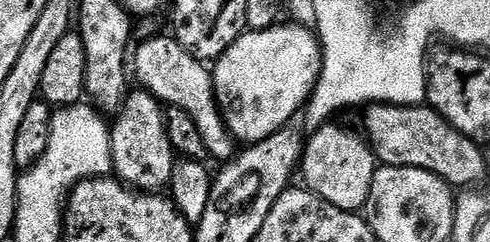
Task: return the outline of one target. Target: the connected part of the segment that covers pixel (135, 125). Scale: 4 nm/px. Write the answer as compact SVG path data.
M145 88L137 89L127 93L122 109L117 111L115 118L118 119L112 122L110 147L114 153L113 173L130 188L166 188L174 175L176 154L166 131L164 106Z

